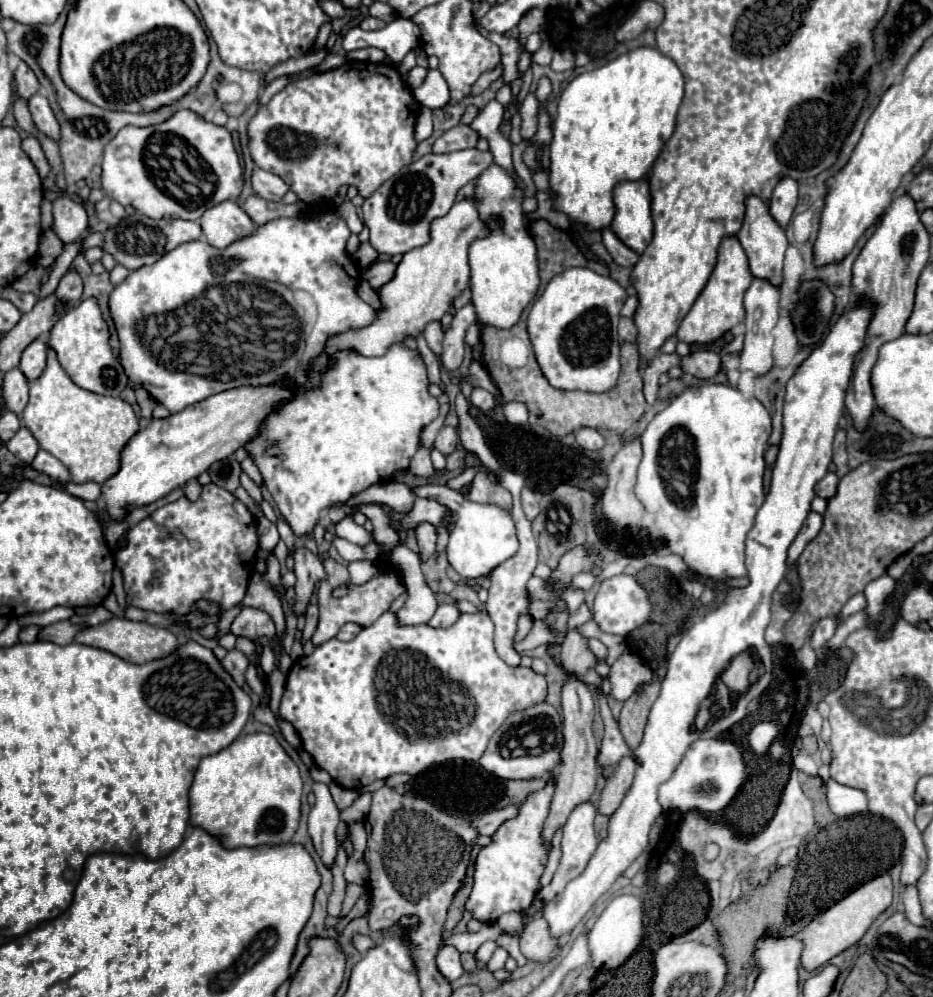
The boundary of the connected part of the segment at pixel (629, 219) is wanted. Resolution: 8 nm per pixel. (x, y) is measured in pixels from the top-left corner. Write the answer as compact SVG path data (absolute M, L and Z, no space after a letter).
M648 181L618 183L614 189L614 205L616 215L612 221L612 231L626 247L642 253L654 235Z

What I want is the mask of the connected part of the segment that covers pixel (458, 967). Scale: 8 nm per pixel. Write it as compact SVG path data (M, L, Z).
M442 947L438 951L436 967L448 981L456 981L464 973L462 963L460 963L460 953L454 947Z

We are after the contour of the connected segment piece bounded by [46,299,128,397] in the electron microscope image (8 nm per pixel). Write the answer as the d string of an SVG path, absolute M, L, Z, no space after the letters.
M86 299L76 307L70 307L52 327L48 335L48 349L54 349L58 355L60 365L68 373L68 377L82 389L98 393L98 395L112 395L118 397L122 389L126 389L126 373L120 361L114 357L110 349L110 331L106 321L100 315L96 299Z

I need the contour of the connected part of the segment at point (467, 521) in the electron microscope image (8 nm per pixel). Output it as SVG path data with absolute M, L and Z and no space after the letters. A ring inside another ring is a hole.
M441 484L422 485L422 487L414 487L412 493L416 497L430 497L436 499L440 503L444 503L446 507L450 507L450 511L458 513L458 523L454 527L454 531L450 533L450 543L446 549L448 555L448 563L466 579L474 579L474 577L482 577L488 575L496 565L504 563L508 557L512 557L518 551L518 539L516 539L516 527L514 521L510 517L508 511L496 507L496 505L480 505L474 503L470 499L466 499L464 495L460 495L458 491L452 491L450 487Z

